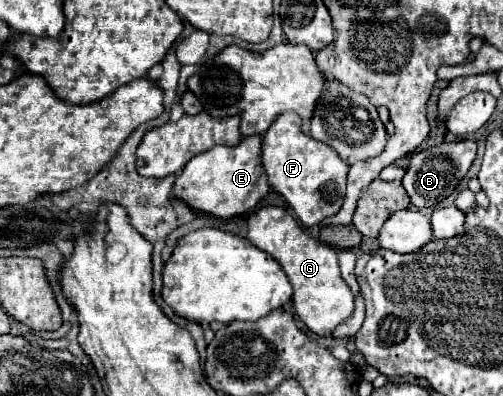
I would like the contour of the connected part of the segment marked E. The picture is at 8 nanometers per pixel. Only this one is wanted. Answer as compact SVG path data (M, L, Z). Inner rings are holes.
M243 136L237 146L215 146L189 160L173 190L187 206L219 218L247 214L269 192L267 172L261 164L261 136Z

